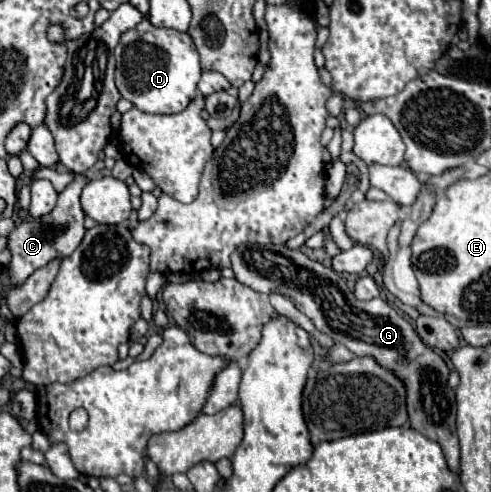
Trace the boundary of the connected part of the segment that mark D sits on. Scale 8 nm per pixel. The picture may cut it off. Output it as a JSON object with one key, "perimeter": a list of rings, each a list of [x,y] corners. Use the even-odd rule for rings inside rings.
{"perimeter":[[[145,17],[135,29],[123,33],[119,45],[115,47],[115,59],[115,85],[121,97],[145,113],[181,113],[197,95],[201,67],[197,49],[187,33],[155,29]]]}

